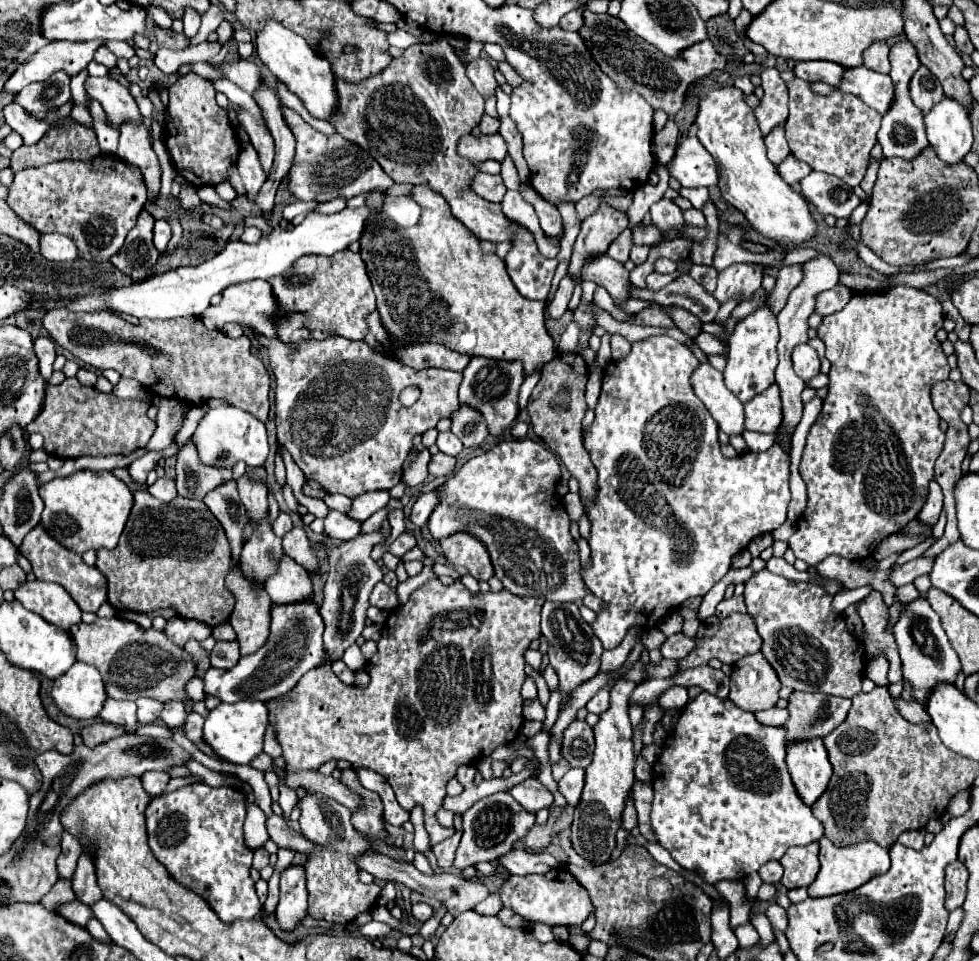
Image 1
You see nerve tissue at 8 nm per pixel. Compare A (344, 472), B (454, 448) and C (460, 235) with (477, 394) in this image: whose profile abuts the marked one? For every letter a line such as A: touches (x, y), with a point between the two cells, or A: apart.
A: touches (458, 389)
B: apart
C: touches (503, 360)

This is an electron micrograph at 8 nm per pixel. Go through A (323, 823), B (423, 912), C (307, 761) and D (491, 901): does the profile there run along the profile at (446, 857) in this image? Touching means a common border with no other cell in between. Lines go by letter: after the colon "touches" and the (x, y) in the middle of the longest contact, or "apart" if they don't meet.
A: apart
B: apart
C: touches (443, 839)
D: apart

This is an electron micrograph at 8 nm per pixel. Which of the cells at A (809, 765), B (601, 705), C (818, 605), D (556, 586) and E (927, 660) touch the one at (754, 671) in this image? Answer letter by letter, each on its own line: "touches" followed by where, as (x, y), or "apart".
A: apart
B: apart
C: touches (772, 667)
D: apart
E: apart

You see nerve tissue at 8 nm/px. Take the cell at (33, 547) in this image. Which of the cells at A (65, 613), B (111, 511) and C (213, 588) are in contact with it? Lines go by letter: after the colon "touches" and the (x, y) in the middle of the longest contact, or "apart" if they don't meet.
A: touches (64, 589)
B: touches (59, 542)
C: touches (105, 578)

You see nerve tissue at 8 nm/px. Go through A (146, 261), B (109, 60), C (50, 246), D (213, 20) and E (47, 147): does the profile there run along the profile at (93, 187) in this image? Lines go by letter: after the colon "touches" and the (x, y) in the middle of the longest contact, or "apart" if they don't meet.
A: touches (126, 236)
B: apart
C: touches (68, 237)
D: apart
E: touches (55, 161)

